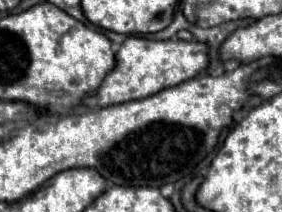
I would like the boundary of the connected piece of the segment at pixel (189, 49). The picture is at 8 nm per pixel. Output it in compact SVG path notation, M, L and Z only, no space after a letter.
M128 37L116 53L116 67L110 75L106 75L94 97L88 97L84 103L88 107L106 107L118 105L134 99L150 97L166 87L174 87L182 81L188 81L202 73L208 67L208 45L202 41L182 41L182 39L166 39L154 41L146 37Z

